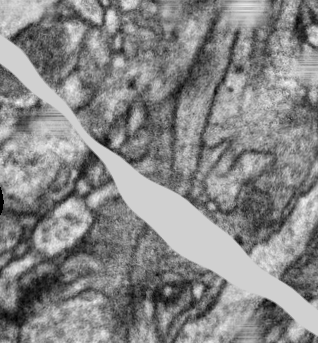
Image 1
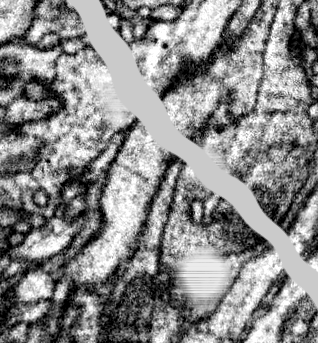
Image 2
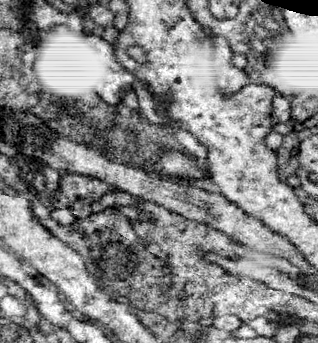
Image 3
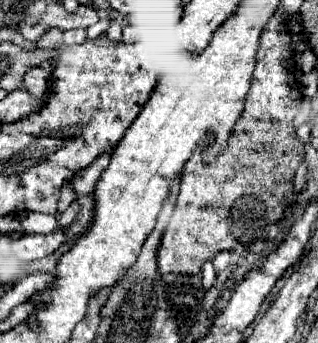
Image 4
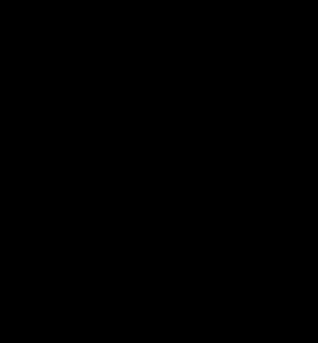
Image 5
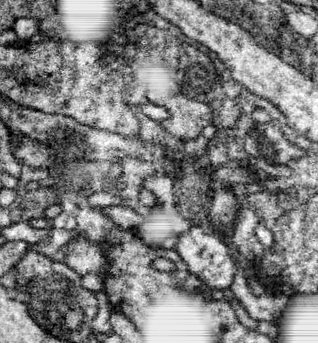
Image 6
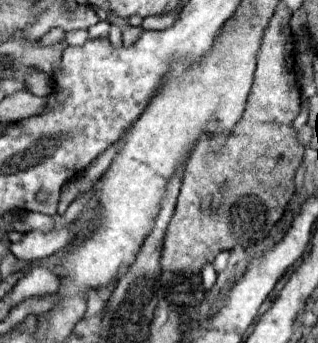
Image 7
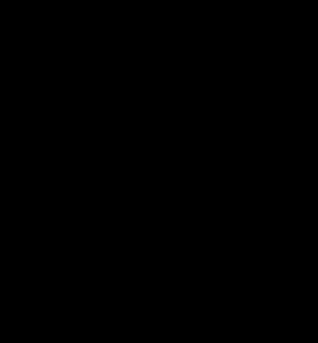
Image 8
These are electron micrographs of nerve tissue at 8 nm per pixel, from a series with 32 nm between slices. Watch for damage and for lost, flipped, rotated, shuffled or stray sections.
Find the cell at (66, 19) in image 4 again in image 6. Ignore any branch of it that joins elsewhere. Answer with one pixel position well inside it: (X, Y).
(5, 257)

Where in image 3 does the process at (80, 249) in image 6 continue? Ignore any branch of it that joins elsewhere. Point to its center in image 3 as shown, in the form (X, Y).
(228, 80)

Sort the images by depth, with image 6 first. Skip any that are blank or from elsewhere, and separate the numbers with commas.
6, 1, 3, 2, 7, 4

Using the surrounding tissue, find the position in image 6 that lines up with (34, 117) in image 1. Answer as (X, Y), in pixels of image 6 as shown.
(106, 297)

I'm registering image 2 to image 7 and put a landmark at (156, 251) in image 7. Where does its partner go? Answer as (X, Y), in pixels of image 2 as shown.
(151, 255)

